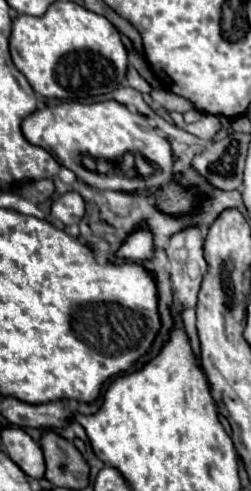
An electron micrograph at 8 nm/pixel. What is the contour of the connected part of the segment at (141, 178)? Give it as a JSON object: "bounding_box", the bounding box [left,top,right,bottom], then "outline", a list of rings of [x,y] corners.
{"bounding_box":[22,101,194,215],"outline":[[[118,101],[100,103],[58,103],[36,109],[22,121],[24,137],[54,155],[62,167],[74,171],[78,179],[96,189],[146,191],[158,187],[156,205],[164,213],[182,215],[194,211],[192,193],[176,183],[172,173],[172,149],[156,129],[142,125],[140,113],[130,113]]]}

